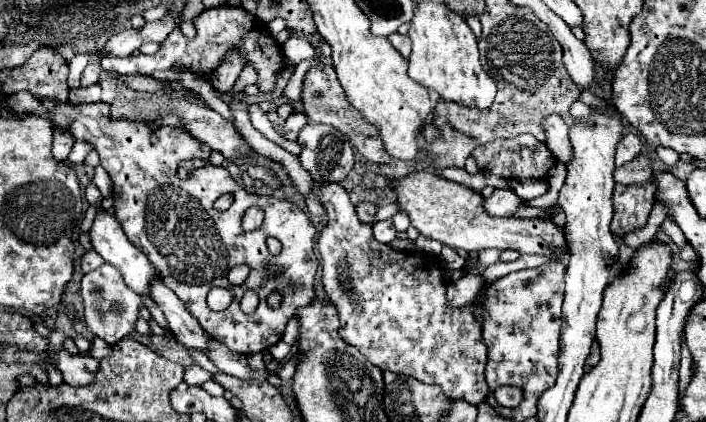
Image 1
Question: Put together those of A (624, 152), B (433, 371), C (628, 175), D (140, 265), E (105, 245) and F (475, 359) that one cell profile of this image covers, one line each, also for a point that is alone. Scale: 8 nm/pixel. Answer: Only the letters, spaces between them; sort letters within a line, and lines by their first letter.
A
B F
C
D E

